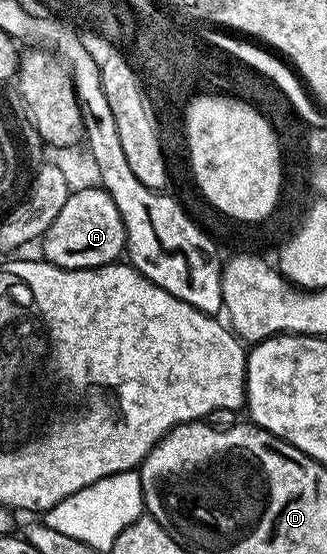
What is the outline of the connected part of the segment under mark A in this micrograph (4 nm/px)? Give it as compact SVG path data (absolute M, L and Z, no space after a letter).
M103 186L71 191L66 206L58 213L54 224L42 237L44 244L43 259L48 263L77 272L83 268L101 268L115 264L125 255L128 232L124 229L122 214L114 206L114 198Z

